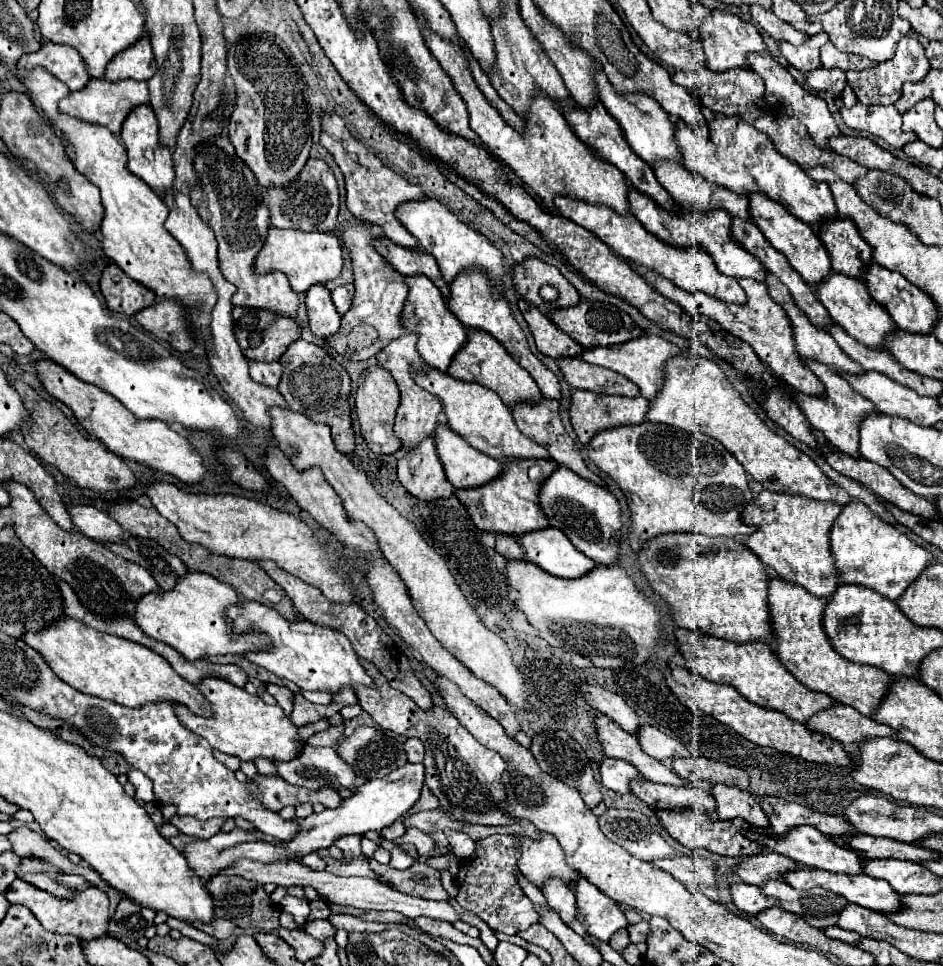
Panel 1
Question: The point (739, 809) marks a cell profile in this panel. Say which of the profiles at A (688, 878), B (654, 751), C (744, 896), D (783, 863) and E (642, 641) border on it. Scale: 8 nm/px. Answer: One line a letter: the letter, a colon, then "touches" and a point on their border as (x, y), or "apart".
A: apart
B: apart
C: apart
D: apart
E: apart

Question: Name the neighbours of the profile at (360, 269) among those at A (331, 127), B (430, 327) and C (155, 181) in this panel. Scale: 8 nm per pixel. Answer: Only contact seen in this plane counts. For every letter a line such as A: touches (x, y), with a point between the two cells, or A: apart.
A: touches (373, 224)
B: touches (404, 304)
C: apart

